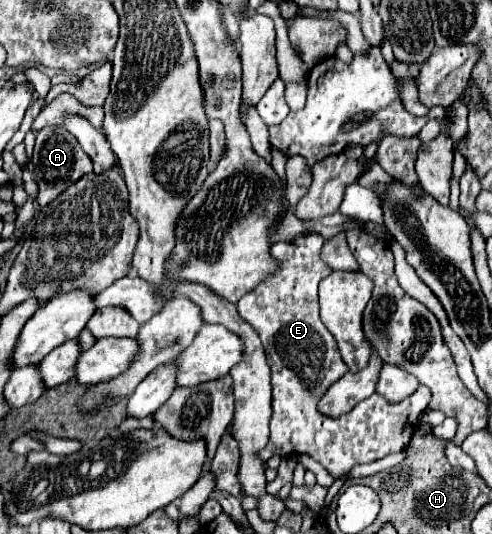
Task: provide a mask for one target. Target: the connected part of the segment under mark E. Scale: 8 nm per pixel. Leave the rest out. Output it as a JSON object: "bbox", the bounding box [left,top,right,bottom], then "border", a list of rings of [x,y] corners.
{"bbox":[237,233,431,479],"border":[[[303,233],[291,243],[275,243],[271,247],[271,257],[279,261],[277,271],[267,275],[267,279],[263,279],[253,291],[243,295],[237,309],[243,321],[255,327],[261,337],[267,363],[271,367],[271,435],[259,457],[267,461],[273,455],[291,455],[291,451],[305,453],[339,479],[357,463],[371,463],[391,453],[405,451],[419,423],[419,415],[427,409],[431,393],[427,387],[419,387],[401,403],[389,403],[381,395],[373,393],[371,399],[361,401],[353,407],[353,411],[335,419],[319,413],[319,399],[347,373],[347,365],[339,355],[333,335],[319,319],[317,285],[333,271],[327,263],[323,263],[319,249],[323,249],[323,239],[317,233]]]}

